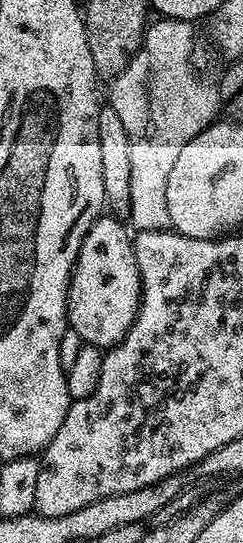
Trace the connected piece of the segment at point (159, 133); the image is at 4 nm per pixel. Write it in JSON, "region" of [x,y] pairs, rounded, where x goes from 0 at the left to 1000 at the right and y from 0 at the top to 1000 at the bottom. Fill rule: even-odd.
{"region":[[[658,31],[601,50],[572,90],[539,101],[486,138],[453,153],[457,180],[449,193],[498,214],[514,243],[539,260],[531,273],[531,361],[539,392],[531,409],[560,425],[683,424],[704,416],[695,376],[679,368],[679,346],[695,339],[695,317],[712,317],[712,300],[745,273],[794,258],[844,234],[889,223],[909,210],[909,175],[881,157],[802,138],[802,122],[786,116],[786,98],[802,92],[802,53],[778,41],[724,33]]]}

